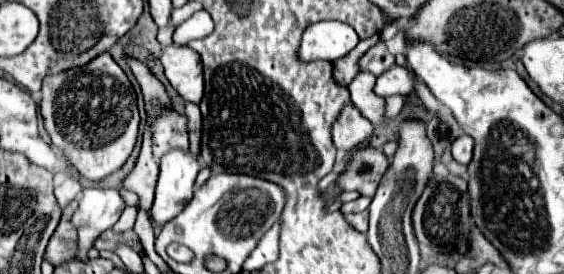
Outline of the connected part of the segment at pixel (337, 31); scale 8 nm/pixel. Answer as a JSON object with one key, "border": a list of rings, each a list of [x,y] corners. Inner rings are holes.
{"border":[[[322,20],[308,26],[302,44],[300,58],[302,60],[340,60],[360,42],[356,30],[344,22]]]}

